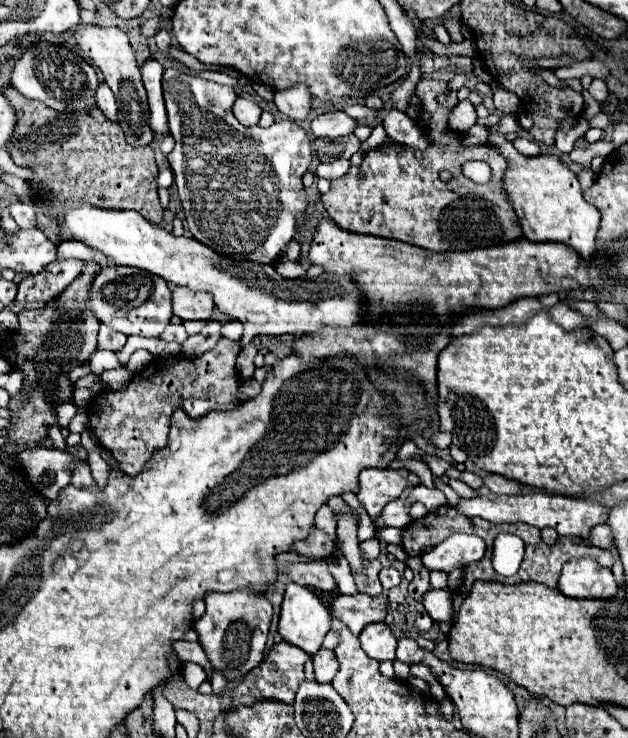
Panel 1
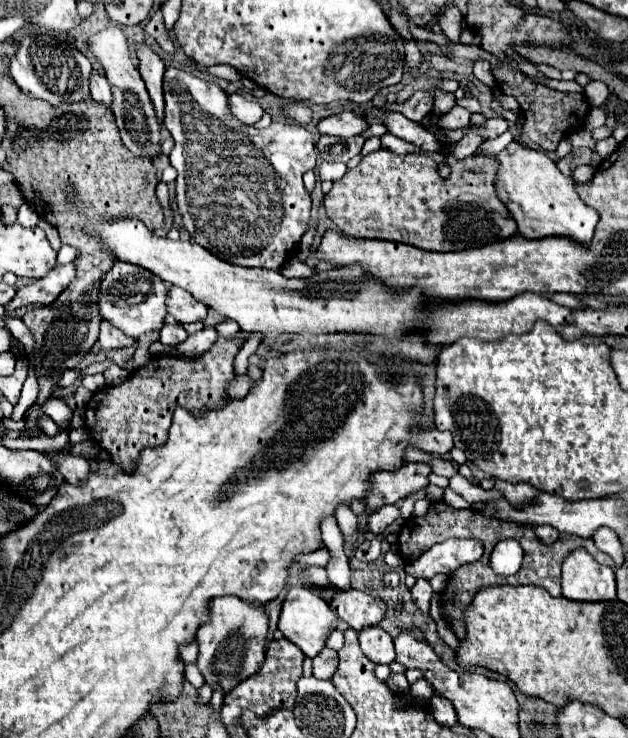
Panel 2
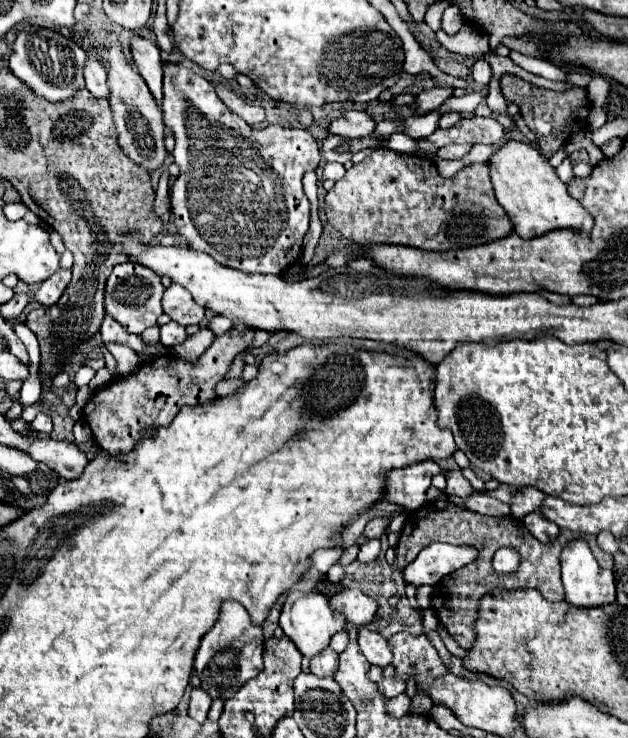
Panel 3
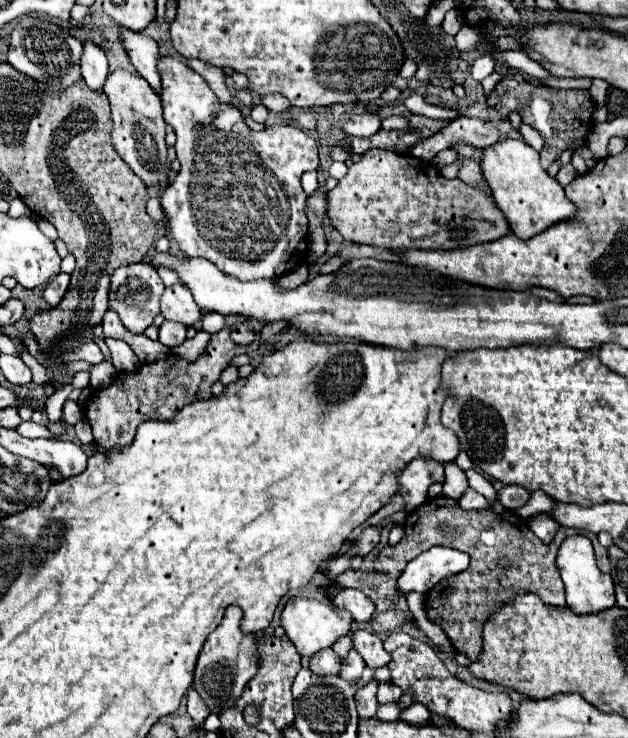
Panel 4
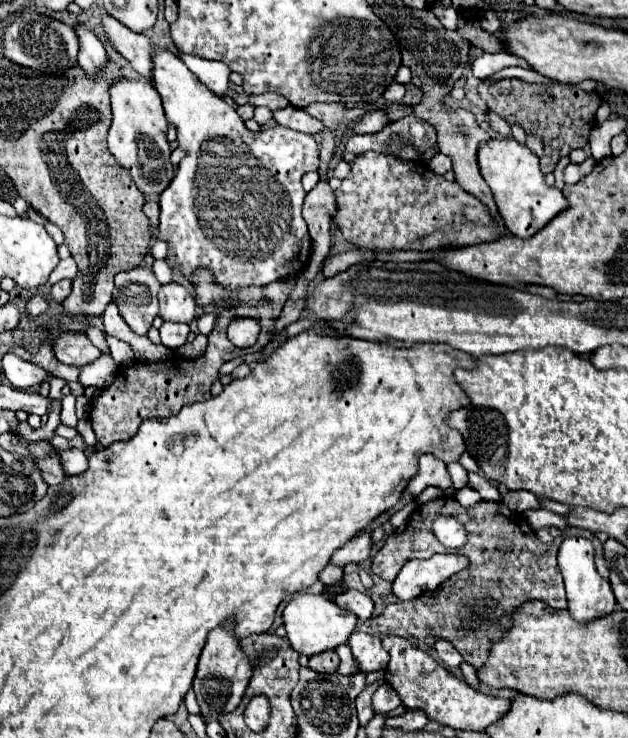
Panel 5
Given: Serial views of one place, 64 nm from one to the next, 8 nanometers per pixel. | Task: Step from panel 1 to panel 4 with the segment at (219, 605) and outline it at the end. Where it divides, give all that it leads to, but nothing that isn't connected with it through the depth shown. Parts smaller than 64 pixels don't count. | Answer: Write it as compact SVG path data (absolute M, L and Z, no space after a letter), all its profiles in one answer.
M228 606L224 612L224 618L220 626L206 638L198 662L196 662L196 674L194 674L194 688L204 698L210 710L216 710L218 714L238 700L244 686L256 676L258 672L258 642L256 634L248 634L240 628L242 622L242 610L238 606Z

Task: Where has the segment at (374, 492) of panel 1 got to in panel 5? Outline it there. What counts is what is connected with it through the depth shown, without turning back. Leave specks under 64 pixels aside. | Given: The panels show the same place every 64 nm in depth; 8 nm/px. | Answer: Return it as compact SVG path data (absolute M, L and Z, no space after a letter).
M424 454L420 456L420 462L418 462L418 472L412 480L408 480L408 486L406 490L412 494L412 498L418 498L424 488L428 486L438 486L442 488L446 494L452 492L452 482L450 482L450 476L446 472L446 464L438 458L434 458L432 454Z

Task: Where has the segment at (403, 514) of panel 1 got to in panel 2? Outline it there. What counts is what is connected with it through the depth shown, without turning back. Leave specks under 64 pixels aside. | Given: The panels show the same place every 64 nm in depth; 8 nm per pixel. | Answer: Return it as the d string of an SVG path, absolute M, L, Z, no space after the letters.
M390 504L390 506L384 506L380 510L376 510L370 518L368 518L368 524L370 524L370 532L374 534L384 534L386 528L396 522L400 518L400 508L396 504Z

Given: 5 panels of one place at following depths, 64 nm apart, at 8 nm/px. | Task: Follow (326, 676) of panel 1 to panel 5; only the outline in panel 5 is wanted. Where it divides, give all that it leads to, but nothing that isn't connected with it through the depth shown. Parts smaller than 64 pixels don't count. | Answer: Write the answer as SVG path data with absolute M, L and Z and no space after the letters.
M328 650L328 652L320 652L320 654L315 654L310 656L310 662L308 666L316 672L322 672L322 674L330 674L330 672L336 672L338 670L338 654L334 650Z

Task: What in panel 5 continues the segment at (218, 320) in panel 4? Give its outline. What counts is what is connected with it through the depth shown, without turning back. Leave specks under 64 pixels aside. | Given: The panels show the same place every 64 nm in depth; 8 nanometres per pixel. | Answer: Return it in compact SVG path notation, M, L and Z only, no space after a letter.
M202 314L202 316L198 316L198 330L202 334L208 336L214 330L214 326L216 326L216 314Z

